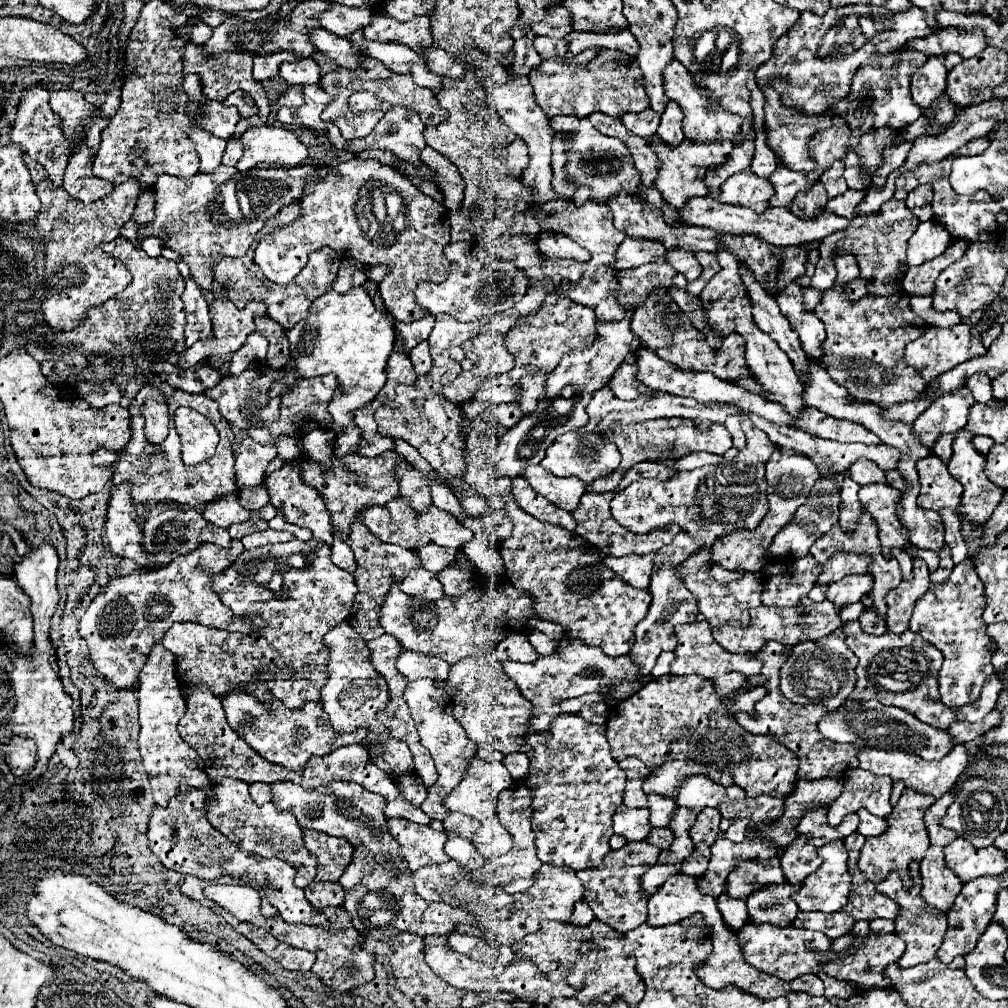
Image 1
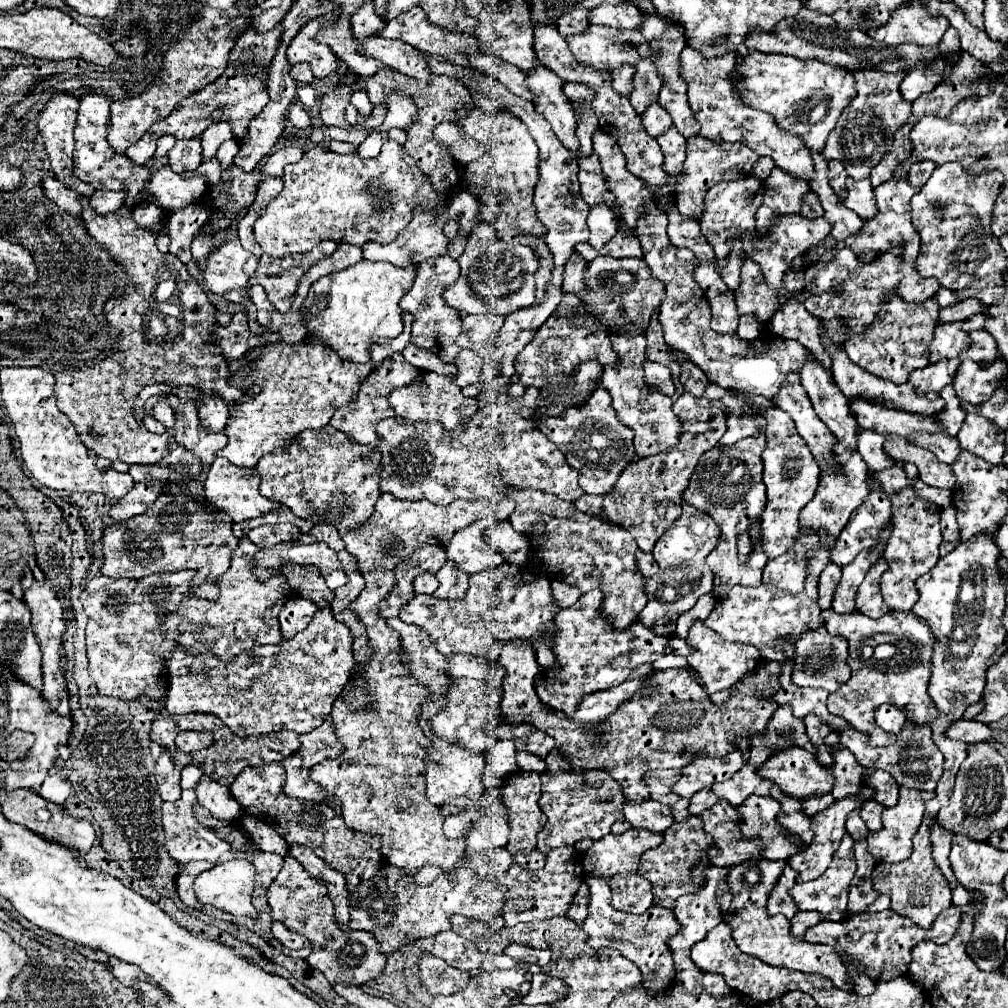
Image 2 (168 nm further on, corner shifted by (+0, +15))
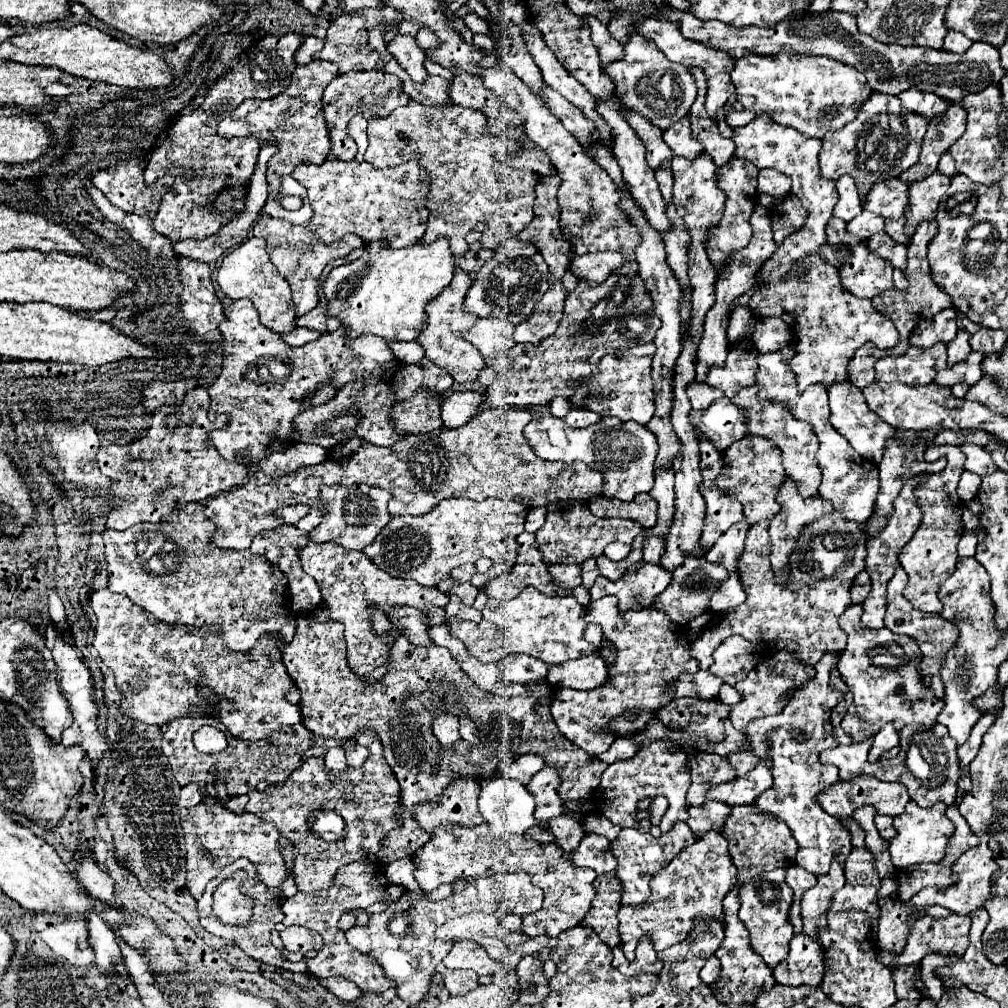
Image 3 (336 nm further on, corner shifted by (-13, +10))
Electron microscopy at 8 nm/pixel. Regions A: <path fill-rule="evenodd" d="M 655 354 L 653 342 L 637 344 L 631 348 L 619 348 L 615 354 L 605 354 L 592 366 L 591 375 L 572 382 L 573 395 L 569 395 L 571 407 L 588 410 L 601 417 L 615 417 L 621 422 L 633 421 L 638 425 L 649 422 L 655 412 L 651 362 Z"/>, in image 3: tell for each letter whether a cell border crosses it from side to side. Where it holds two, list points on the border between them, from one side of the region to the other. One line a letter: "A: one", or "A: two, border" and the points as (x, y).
A: one

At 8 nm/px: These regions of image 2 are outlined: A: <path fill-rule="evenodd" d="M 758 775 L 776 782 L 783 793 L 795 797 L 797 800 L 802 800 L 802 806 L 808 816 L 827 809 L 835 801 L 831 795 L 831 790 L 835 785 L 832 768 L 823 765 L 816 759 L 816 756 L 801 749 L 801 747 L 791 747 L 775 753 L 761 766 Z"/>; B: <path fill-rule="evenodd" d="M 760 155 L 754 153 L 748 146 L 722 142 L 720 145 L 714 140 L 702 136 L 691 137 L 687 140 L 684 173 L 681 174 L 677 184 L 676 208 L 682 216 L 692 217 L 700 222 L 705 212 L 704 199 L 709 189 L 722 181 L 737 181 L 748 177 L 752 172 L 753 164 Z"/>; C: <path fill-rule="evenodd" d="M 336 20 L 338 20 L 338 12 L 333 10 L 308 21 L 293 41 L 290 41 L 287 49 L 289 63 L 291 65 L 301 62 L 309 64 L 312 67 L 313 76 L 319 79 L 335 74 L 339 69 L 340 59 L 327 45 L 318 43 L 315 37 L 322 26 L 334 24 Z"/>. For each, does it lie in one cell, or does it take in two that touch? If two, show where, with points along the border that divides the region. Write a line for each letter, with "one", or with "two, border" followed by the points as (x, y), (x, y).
A: two, border (830, 793), (828, 792), (821, 796), (814, 795), (802, 800)
B: one
C: one

